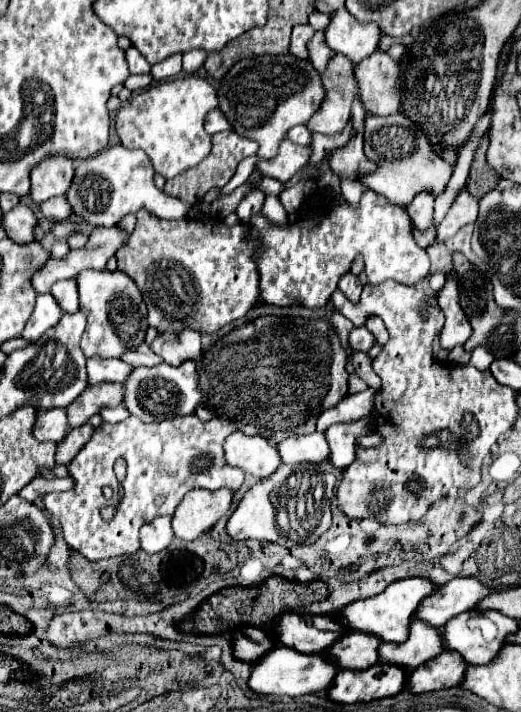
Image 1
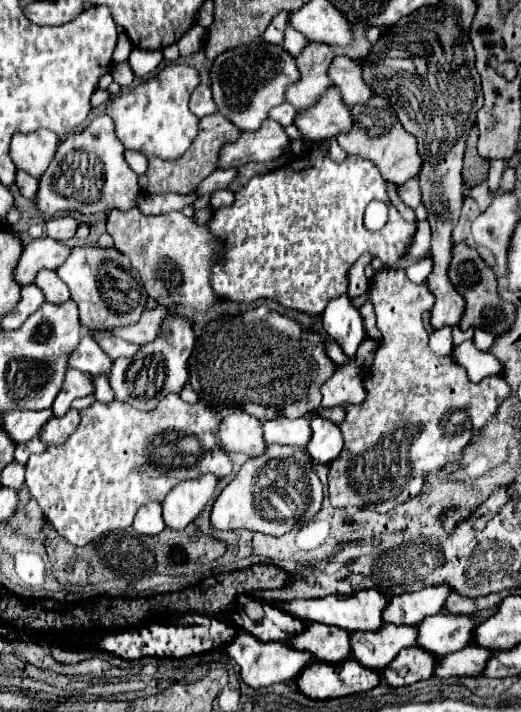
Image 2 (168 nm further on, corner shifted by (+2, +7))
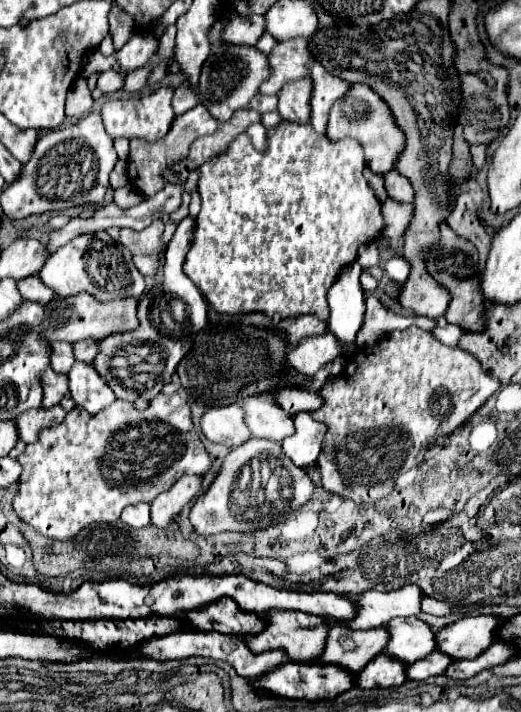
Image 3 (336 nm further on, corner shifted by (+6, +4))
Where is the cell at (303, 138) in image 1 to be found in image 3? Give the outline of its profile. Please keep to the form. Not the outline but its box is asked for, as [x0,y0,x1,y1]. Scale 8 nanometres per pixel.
[249,96,277,114]

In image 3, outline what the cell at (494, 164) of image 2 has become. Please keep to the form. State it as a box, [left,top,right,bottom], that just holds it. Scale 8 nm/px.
[471,144,487,170]

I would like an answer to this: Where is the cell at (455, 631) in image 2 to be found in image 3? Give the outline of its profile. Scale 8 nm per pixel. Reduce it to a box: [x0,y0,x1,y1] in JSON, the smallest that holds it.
[385,618,435,664]

